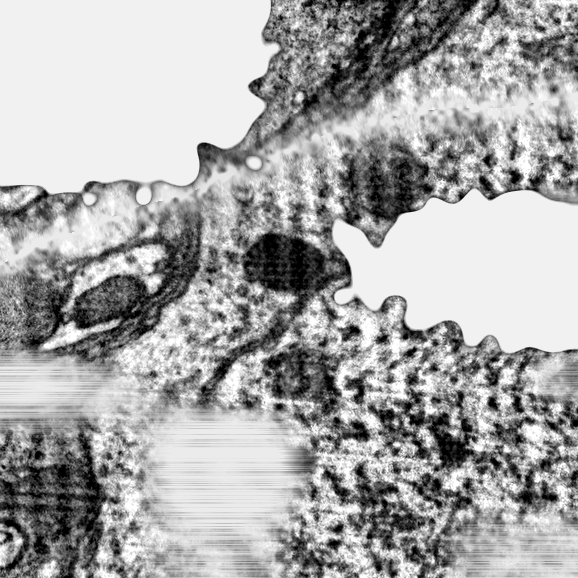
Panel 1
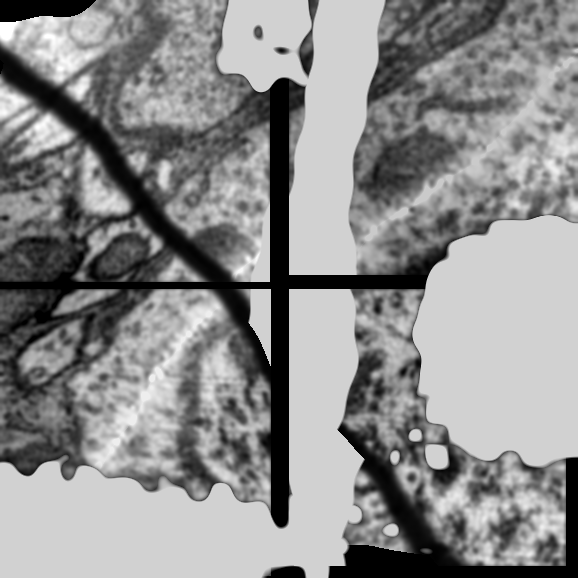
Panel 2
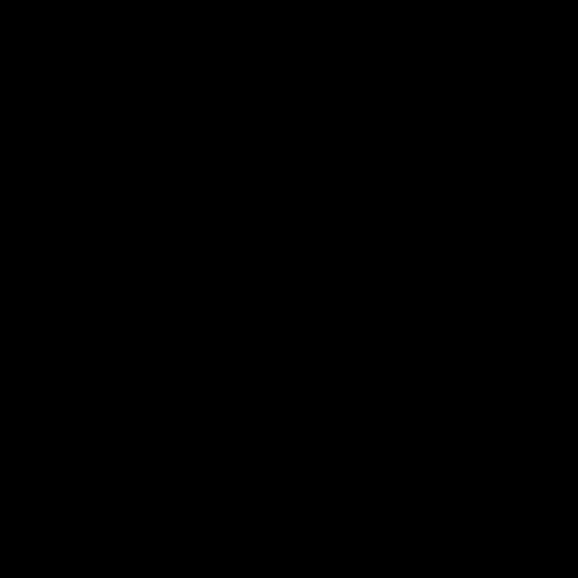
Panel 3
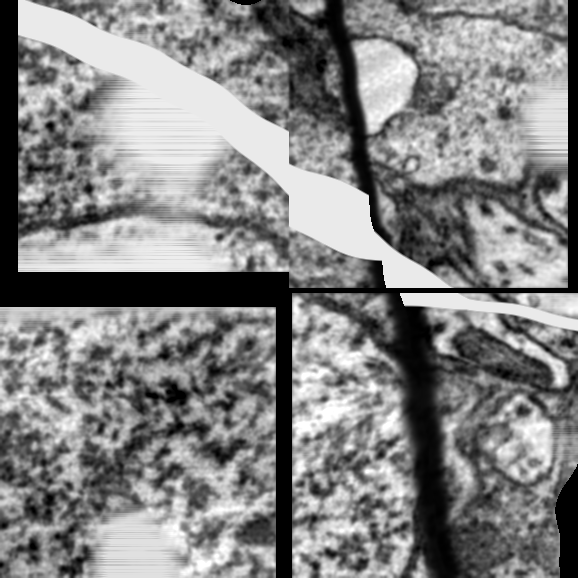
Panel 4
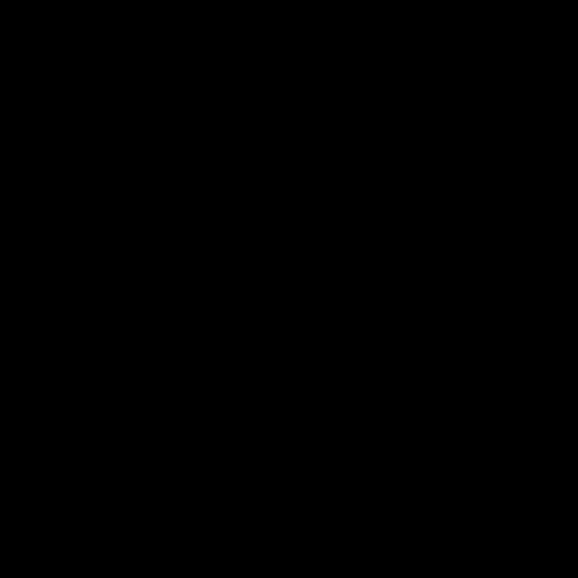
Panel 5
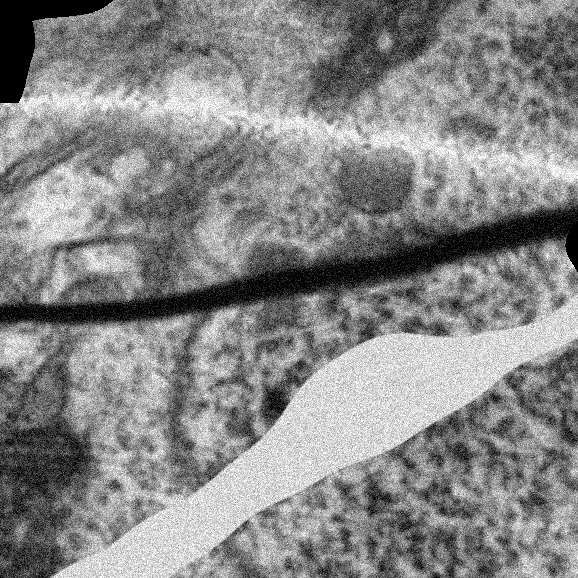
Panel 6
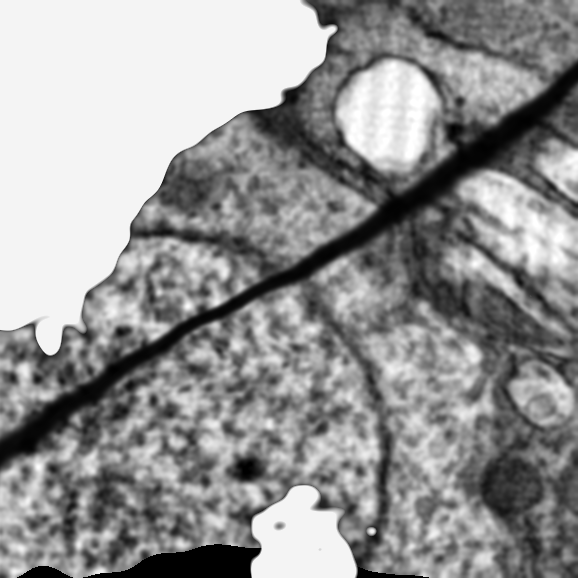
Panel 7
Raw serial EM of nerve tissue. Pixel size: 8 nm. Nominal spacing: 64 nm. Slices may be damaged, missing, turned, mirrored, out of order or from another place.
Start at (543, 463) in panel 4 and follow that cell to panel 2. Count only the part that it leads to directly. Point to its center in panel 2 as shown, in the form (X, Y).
(47, 355)

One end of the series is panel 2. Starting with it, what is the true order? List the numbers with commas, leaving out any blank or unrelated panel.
2, 1, 6, 7, 4

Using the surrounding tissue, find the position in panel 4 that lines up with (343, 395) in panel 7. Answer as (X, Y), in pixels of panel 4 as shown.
(393, 424)

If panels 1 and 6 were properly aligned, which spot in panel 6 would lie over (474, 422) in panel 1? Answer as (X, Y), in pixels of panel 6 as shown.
(479, 421)

